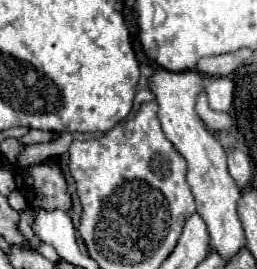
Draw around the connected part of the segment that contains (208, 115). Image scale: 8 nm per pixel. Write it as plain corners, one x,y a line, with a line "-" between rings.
203,92
203,94
199,96
199,100
197,100
197,114
201,116
203,122
207,122
205,126
207,126
209,130
215,130
215,132
219,132
219,134
233,130
233,118
231,118
229,114
217,114
217,112
213,112
213,110
207,106
205,92

